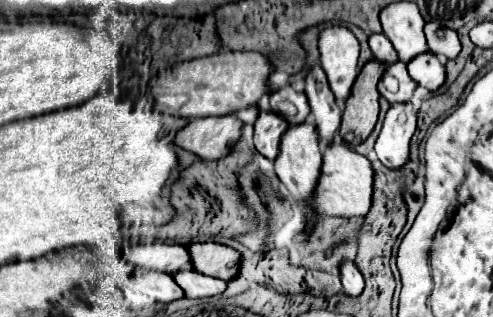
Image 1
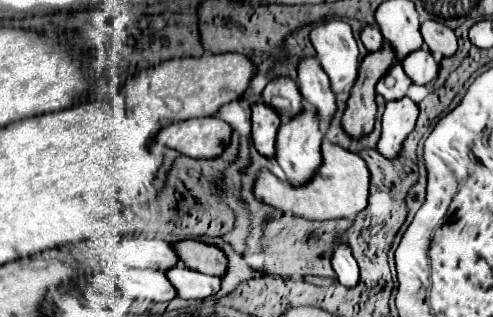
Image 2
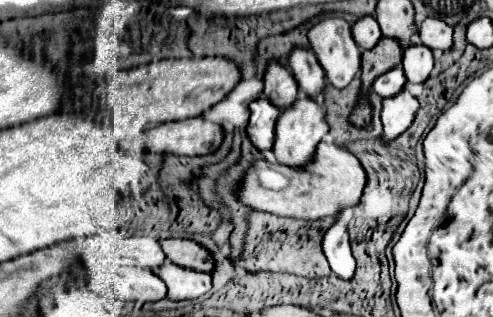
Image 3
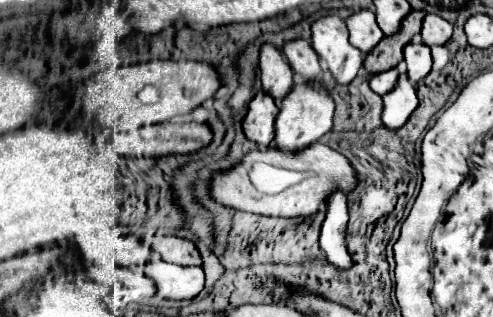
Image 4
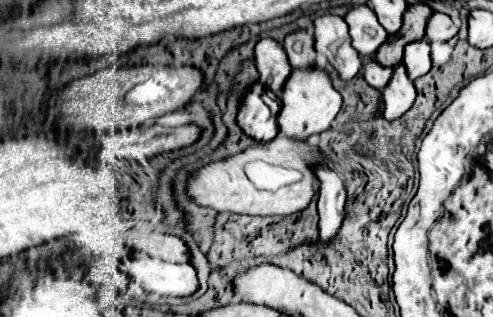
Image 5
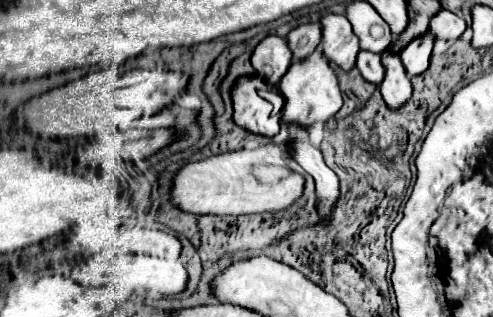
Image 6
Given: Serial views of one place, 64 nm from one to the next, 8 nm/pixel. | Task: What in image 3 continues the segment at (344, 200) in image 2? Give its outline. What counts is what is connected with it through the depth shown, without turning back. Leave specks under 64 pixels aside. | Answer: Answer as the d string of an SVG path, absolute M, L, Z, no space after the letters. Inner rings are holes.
M320 142L314 160L300 170L282 164L270 164L266 160L254 162L246 170L240 200L254 210L270 212L276 216L320 220L326 216L332 218L342 216L346 210L358 206L364 194L364 186L366 186L366 172L360 160L346 148Z

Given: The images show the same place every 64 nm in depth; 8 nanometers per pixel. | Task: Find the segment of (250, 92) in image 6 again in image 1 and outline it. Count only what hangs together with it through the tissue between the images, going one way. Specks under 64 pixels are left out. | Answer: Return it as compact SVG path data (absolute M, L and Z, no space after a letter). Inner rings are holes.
M260 112L260 118L254 124L254 146L256 150L268 158L276 160L280 154L280 136L288 130L288 122L274 112Z

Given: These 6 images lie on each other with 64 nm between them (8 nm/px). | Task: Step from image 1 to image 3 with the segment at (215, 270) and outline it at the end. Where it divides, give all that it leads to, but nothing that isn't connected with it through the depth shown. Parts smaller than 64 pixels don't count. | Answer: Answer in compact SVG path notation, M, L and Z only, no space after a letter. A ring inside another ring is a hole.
M190 240L190 244L180 244L180 248L174 250L174 256L166 256L166 258L170 262L178 264L178 266L192 268L192 270L198 270L198 272L212 274L214 268L216 268L210 250L206 250L204 246L200 246L194 240Z

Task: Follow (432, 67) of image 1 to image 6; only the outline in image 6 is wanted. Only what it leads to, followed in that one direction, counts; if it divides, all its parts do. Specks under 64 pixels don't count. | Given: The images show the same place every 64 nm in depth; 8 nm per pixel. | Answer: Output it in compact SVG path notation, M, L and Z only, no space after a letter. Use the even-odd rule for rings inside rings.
M428 32L426 36L420 36L416 40L412 40L402 52L400 52L400 60L408 72L408 76L418 76L424 74L430 66L430 52L432 52L432 44L434 38Z

